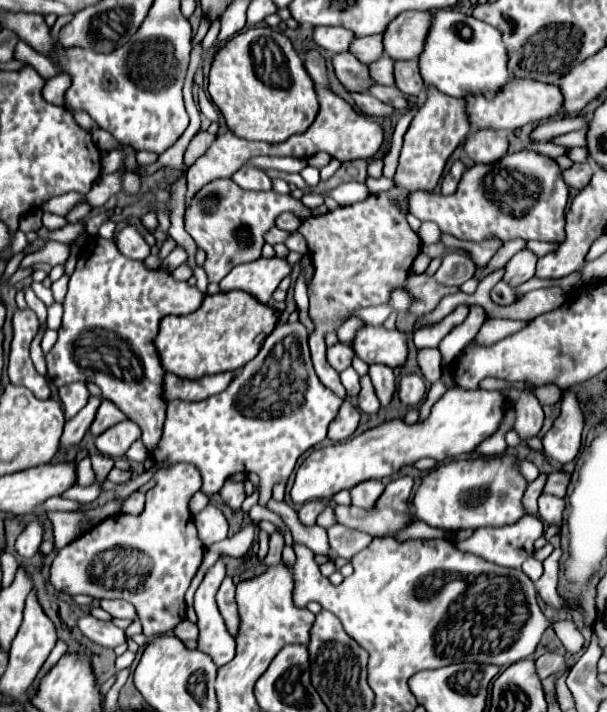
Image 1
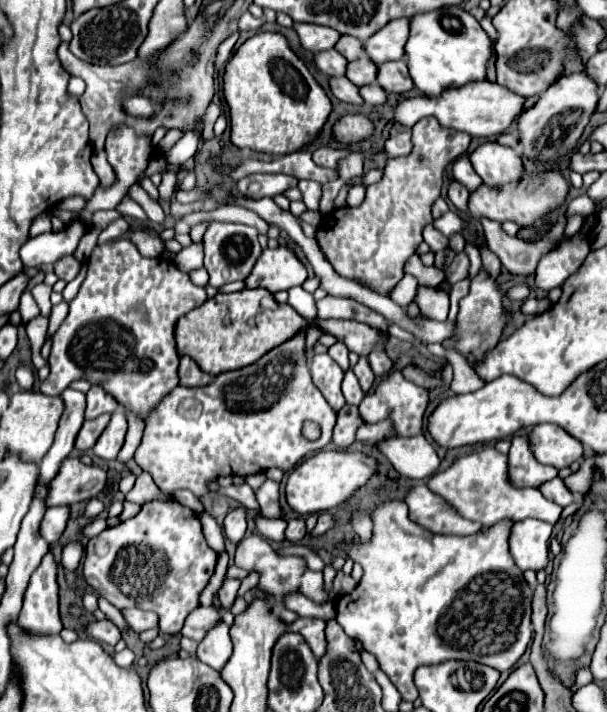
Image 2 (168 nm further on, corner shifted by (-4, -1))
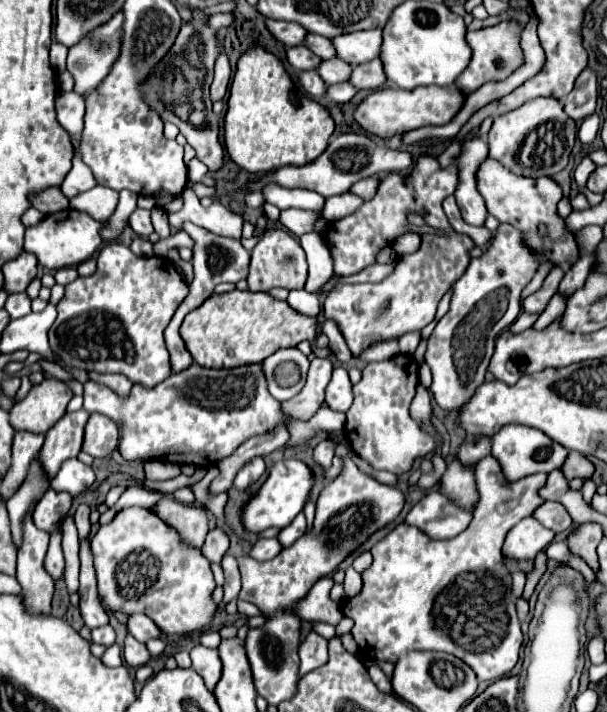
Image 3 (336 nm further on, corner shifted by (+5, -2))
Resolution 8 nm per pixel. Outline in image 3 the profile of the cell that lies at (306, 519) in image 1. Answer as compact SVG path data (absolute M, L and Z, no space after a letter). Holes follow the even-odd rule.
M259 539L249 555L257 561L267 561L267 559L273 559L275 555L279 555L281 549L283 549L283 545L279 543L279 539Z

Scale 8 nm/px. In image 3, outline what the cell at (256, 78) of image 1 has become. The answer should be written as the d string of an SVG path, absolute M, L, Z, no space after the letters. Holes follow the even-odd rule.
M251 47L237 61L237 69L229 87L229 101L223 129L225 129L227 153L237 165L249 173L267 173L283 165L303 165L317 159L325 151L327 139L333 133L335 123L323 105L319 105L317 101L313 101L301 89L295 87L277 55L273 55L265 47Z

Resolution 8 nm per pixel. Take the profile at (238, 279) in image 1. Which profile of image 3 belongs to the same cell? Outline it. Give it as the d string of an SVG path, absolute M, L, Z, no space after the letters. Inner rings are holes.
M267 229L251 253L249 265L249 291L269 291L273 287L301 289L307 279L307 259L301 245L281 229Z

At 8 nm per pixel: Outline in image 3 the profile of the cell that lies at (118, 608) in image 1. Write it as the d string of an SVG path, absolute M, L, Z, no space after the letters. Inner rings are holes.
M133 613L129 615L129 621L127 621L127 631L129 635L133 635L137 641L145 643L153 637L159 637L161 631L157 629L157 625L143 613Z

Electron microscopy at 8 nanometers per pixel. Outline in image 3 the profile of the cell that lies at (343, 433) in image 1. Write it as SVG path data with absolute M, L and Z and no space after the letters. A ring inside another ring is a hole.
M331 439L321 441L321 443L315 447L315 451L313 451L315 461L321 463L325 469L331 467L331 459L333 459L333 455L335 455L335 443L333 443Z

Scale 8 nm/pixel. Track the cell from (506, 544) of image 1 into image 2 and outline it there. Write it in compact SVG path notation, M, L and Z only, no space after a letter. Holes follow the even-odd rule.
M520 520L512 526L510 554L516 566L526 570L542 570L548 564L548 540L552 526L542 520Z

